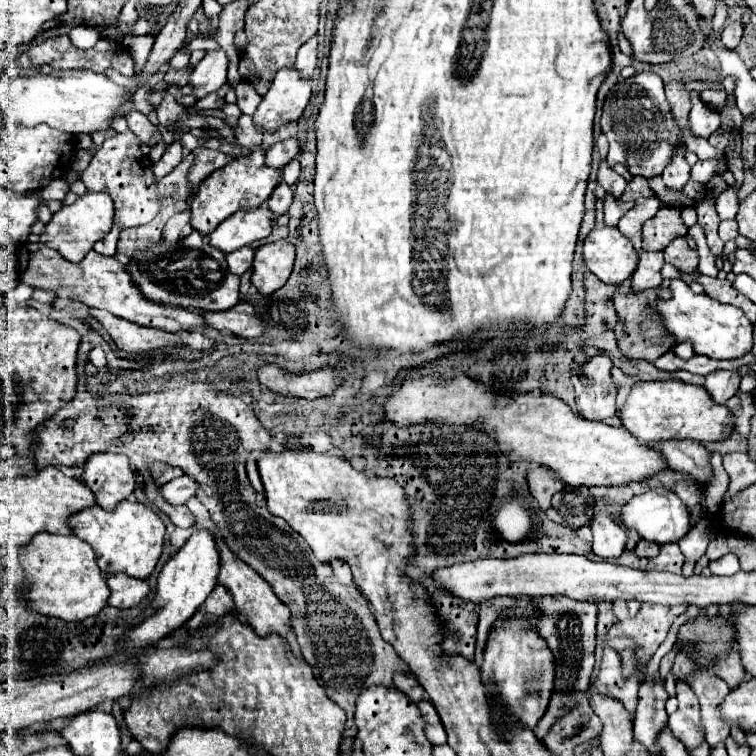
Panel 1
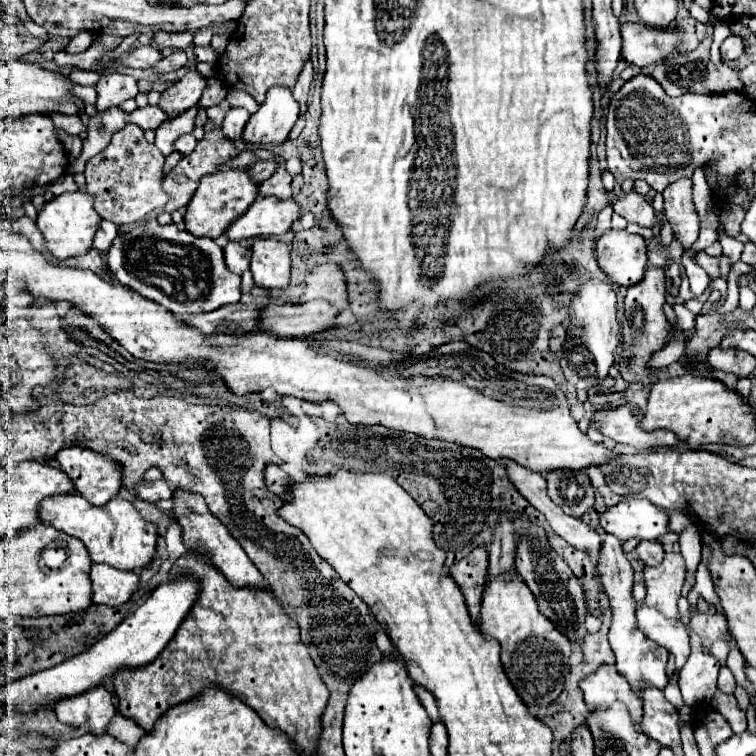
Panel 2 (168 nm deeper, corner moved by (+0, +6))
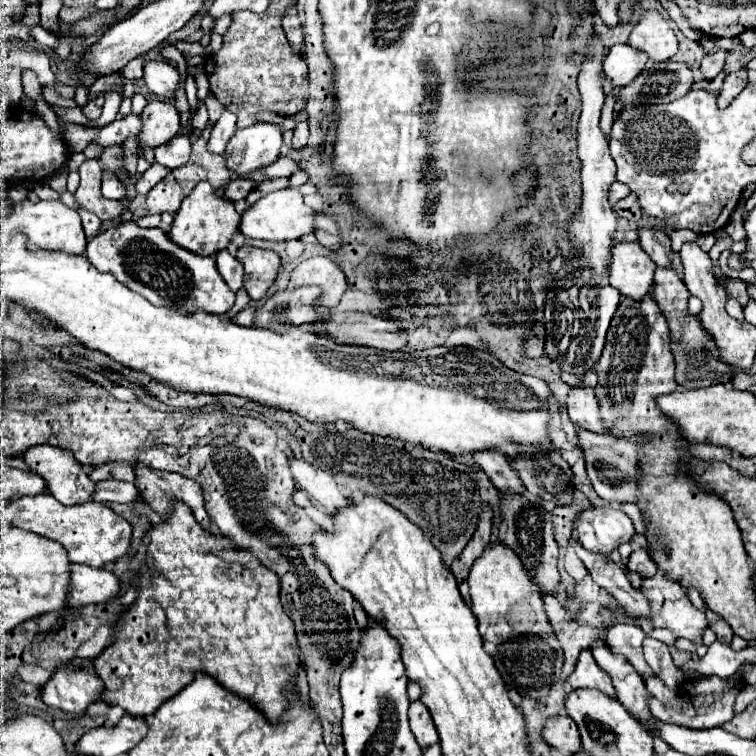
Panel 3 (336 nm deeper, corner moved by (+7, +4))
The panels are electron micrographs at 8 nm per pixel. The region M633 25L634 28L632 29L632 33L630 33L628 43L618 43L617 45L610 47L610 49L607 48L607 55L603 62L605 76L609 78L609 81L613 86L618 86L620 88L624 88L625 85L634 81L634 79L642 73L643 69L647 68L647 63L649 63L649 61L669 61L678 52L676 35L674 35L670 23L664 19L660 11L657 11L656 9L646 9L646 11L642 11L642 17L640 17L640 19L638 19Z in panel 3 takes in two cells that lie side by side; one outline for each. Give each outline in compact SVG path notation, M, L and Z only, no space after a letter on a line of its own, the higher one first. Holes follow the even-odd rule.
M642 11L642 17L633 25L628 43L632 48L648 54L650 61L669 61L678 52L676 35L660 11Z
M618 43L607 48L603 70L613 86L624 88L647 68L649 61L648 54L640 49L632 48L629 43Z

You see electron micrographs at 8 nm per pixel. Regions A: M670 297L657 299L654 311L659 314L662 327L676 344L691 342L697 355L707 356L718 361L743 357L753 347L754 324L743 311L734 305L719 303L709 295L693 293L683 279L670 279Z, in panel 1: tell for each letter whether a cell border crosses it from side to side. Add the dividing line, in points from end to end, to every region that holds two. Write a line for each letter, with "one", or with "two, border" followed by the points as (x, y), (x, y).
A: one

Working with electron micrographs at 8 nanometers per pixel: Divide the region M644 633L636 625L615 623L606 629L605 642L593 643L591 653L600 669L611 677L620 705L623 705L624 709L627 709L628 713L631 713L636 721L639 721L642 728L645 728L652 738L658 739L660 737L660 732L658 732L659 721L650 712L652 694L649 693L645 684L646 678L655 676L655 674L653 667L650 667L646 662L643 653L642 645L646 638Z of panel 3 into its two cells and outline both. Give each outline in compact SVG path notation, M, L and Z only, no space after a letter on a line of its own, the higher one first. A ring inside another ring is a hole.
M615 623L606 629L605 642L615 655L622 655L632 665L640 677L655 676L653 667L646 662L643 653L643 642L646 638L645 632L628 623Z
M606 642L593 643L591 653L600 669L611 677L620 705L639 721L652 738L658 739L659 721L650 712L652 694L646 688L644 678L636 673L624 656L612 653Z

